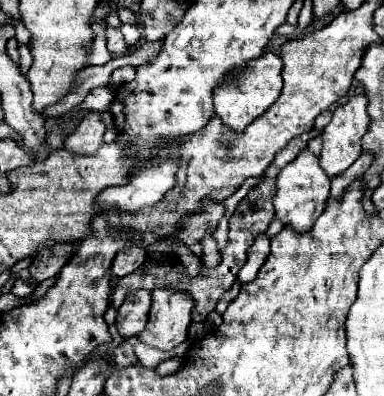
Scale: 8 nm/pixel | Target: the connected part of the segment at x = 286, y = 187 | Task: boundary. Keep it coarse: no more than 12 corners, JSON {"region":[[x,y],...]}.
{"region":[[309,149],[277,175],[275,217],[311,231],[329,177]]}

